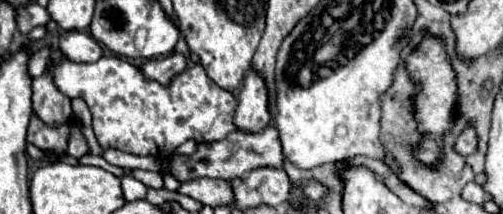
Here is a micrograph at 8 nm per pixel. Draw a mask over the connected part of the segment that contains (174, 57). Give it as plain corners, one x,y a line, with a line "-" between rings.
169,54
165,58
145,62
139,70
145,76
145,80
155,80
161,86
169,86
167,82
173,80
177,74
181,74
185,70
185,66
187,66
187,62
185,62
183,54

